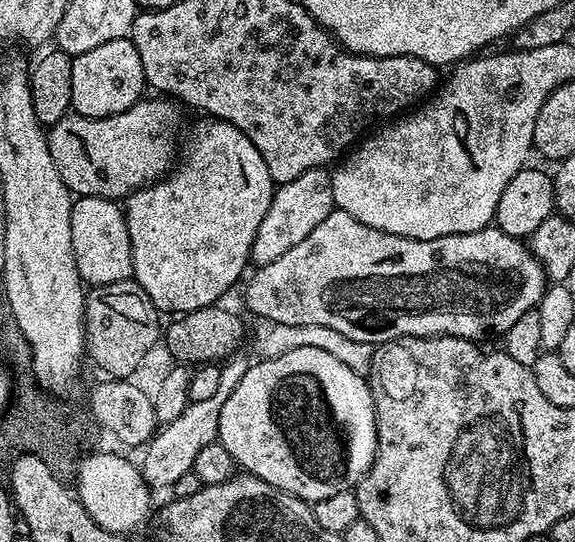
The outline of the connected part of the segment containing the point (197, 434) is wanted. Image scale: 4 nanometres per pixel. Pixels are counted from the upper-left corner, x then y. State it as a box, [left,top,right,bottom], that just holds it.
[139,392,227,489]

